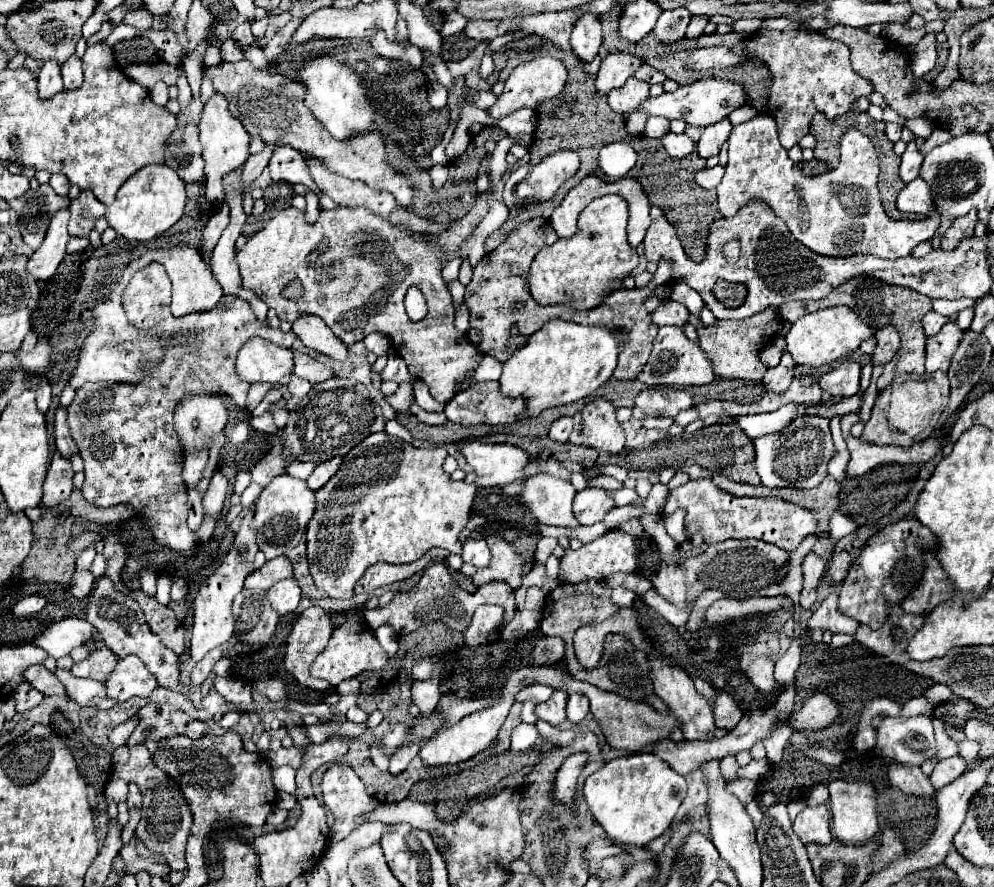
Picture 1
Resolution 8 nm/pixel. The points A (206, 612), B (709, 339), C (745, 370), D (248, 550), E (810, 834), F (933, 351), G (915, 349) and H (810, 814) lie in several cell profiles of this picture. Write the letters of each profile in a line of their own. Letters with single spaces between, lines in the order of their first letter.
A D
B C
E H
F
G

